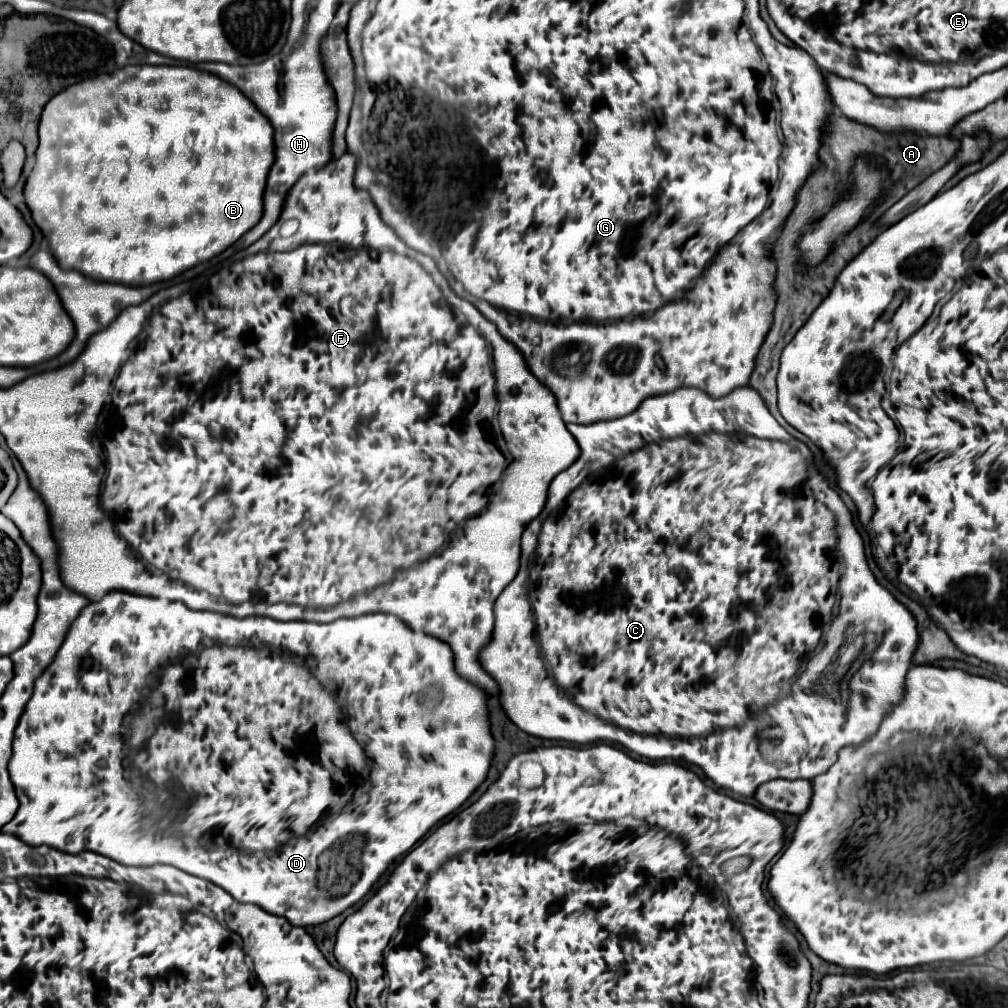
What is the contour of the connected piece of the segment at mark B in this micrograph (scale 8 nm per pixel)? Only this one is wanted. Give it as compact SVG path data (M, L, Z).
M133 65L109 75L79 81L61 93L53 95L43 109L39 123L39 147L35 153L35 167L27 177L25 201L33 213L33 221L51 243L51 251L63 269L75 269L95 281L119 281L123 285L151 285L167 281L195 265L211 261L227 247L231 247L255 221L263 215L263 196L267 173L275 163L275 129L271 121L257 109L251 99L235 85L221 77L191 67L153 67Z

